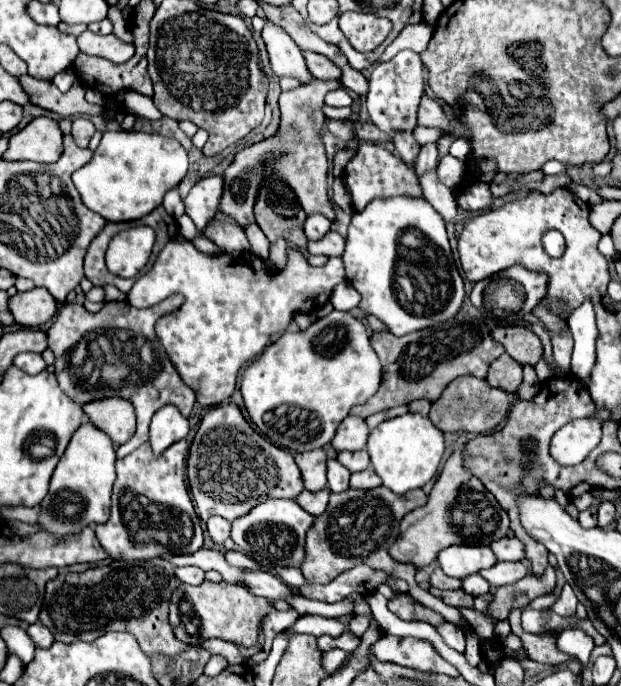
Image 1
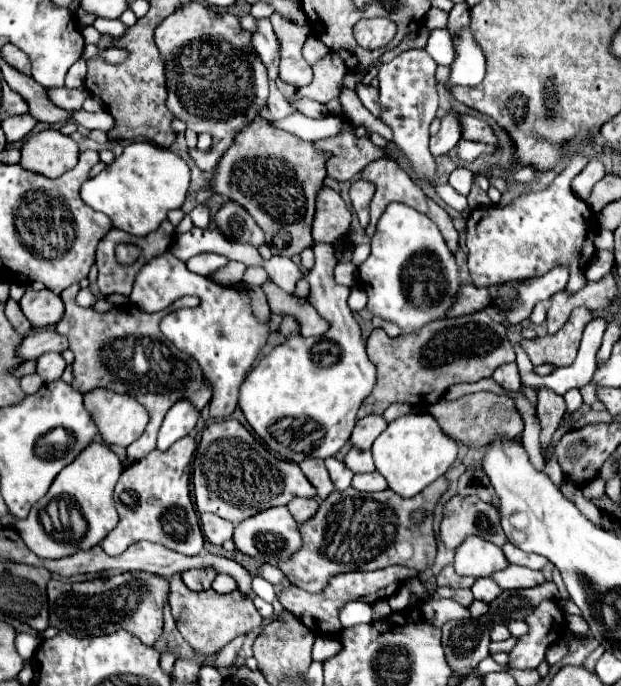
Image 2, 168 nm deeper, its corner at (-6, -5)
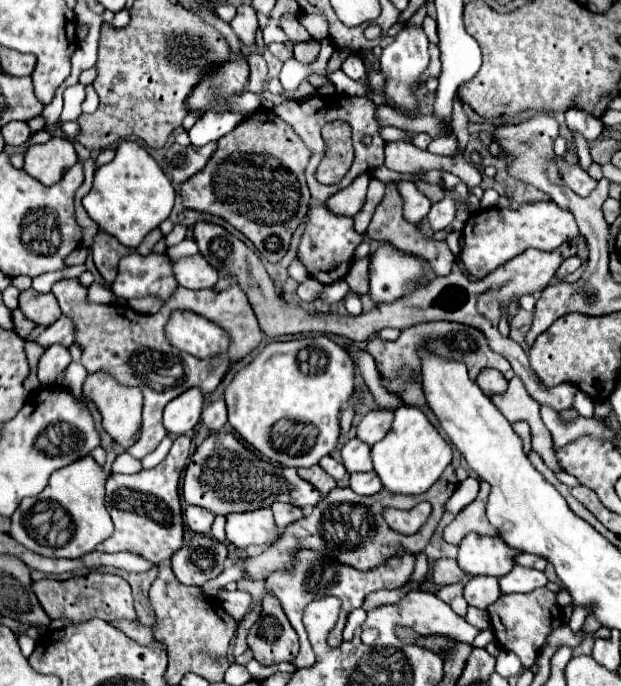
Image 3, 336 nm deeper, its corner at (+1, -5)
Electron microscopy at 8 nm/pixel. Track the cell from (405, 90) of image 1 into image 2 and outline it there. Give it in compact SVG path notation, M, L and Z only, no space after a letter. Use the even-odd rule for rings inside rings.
M410 49L400 53L390 63L384 63L378 73L380 81L380 119L392 129L392 143L404 153L410 163L410 169L418 177L420 183L432 185L436 177L436 161L428 151L430 141L430 123L436 117L438 109L438 93L436 93L436 61L424 49Z

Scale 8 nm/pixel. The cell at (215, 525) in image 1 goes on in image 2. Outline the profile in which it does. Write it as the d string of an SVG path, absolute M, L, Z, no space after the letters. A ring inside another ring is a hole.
M204 513L200 515L200 525L202 525L202 533L204 537L214 543L214 545L222 545L224 541L232 539L232 531L234 531L234 525L218 515L212 515L212 513Z

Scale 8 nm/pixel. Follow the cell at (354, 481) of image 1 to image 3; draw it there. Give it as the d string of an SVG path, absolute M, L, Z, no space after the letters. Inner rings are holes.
M375 471L367 473L351 473L351 485L349 485L357 495L373 495L383 489L383 483L379 481Z

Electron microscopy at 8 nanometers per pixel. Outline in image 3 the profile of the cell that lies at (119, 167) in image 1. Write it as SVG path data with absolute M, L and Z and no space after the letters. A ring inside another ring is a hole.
M121 141L115 159L95 171L93 189L83 197L83 207L89 217L103 229L113 235L121 245L135 249L143 237L159 227L173 209L175 189L169 177L163 173L159 163L135 141Z

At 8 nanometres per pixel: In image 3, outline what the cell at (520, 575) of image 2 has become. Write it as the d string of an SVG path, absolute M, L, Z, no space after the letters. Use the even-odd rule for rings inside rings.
M515 565L515 569L511 569L511 573L507 573L505 577L499 579L499 585L501 585L503 593L529 593L533 589L545 587L547 577L543 571Z

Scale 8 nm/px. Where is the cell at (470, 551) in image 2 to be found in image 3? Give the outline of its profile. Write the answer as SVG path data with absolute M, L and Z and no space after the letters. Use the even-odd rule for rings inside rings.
M469 533L459 545L457 563L465 573L471 575L503 577L513 569L519 553L519 549L511 549L499 535L487 537Z

